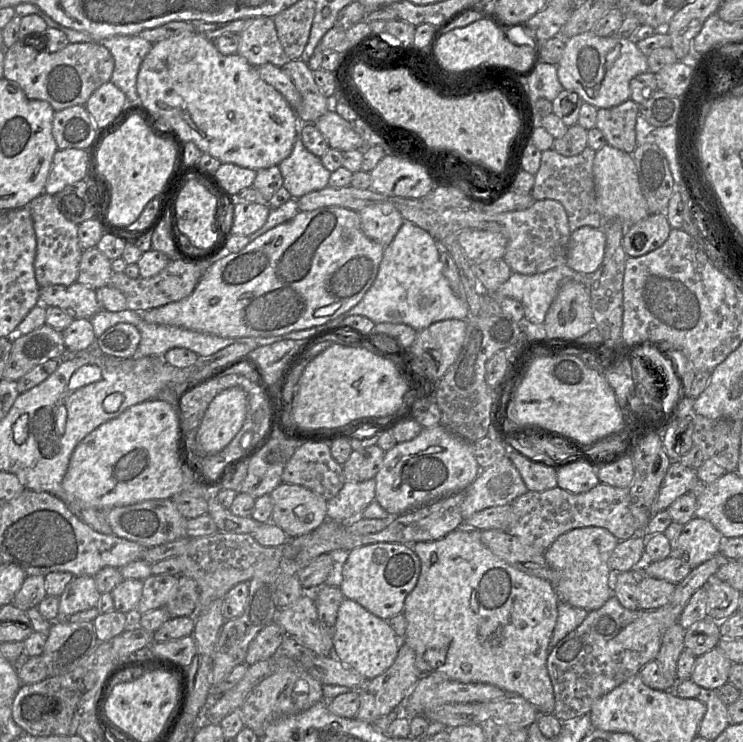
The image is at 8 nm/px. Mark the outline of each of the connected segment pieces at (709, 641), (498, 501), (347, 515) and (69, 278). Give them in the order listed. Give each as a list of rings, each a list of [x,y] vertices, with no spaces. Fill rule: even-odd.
[[[710,618],[695,622],[685,630],[685,648],[691,651],[696,657],[716,647],[719,641],[719,623]]]
[[[506,455],[492,466],[481,469],[477,478],[464,489],[463,519],[489,507],[503,506],[528,492],[519,471]]]
[[[375,478],[369,479],[369,480],[366,480],[366,481],[363,481],[363,482],[346,481],[344,483],[343,487],[341,488],[341,490],[337,493],[337,495],[334,496],[333,498],[327,500],[327,518],[330,519],[330,520],[334,520],[337,523],[349,523],[350,521],[358,518],[359,516],[361,516],[362,518],[366,518],[366,519],[385,519],[385,518],[388,518],[389,516],[400,516],[400,515],[391,515],[385,509],[383,509],[381,507],[381,505],[375,500],[375,488],[376,488]]]
[[[43,193],[33,199],[29,208],[36,234],[35,278],[40,287],[70,285],[76,282],[83,249],[78,239],[78,225],[68,221],[58,210],[53,196]]]

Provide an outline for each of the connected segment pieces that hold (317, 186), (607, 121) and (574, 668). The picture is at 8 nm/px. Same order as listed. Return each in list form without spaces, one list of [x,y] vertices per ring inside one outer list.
[[[299,130],[291,154],[278,167],[283,177],[283,186],[295,199],[327,187],[331,175],[322,164],[321,157],[304,146]]]
[[[629,98],[620,105],[598,109],[595,127],[602,132],[608,145],[632,154],[636,148],[638,115],[638,104]]]
[[[719,552],[693,568],[675,585],[671,600],[655,610],[629,610],[612,595],[599,609],[588,612],[584,621],[561,639],[547,656],[547,670],[553,686],[555,707],[553,715],[561,722],[589,714],[592,704],[614,688],[638,675],[650,661],[655,660],[665,631],[679,622],[690,597],[715,574],[725,559]]]

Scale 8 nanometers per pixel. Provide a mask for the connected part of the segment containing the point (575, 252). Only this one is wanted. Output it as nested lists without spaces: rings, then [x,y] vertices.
[[[583,226],[570,235],[566,264],[576,272],[593,274],[604,259],[605,247],[603,229]]]

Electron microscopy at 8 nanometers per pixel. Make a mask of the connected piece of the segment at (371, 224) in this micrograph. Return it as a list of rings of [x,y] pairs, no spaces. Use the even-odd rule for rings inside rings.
[[[373,204],[359,211],[361,230],[371,240],[388,246],[404,219],[392,204]]]

